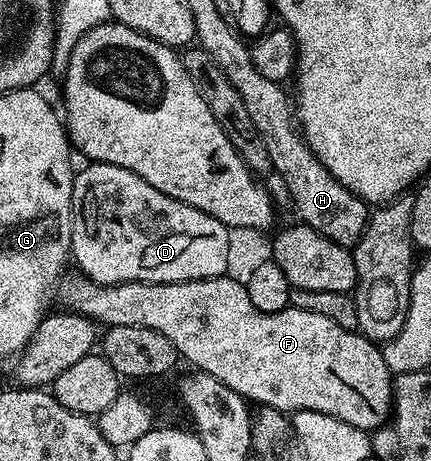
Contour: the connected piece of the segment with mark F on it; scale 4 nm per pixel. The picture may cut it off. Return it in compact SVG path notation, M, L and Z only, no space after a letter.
M83 274L75 275L69 275L58 288L58 296L64 299L65 309L89 316L102 326L146 326L166 334L166 338L174 342L177 353L183 359L185 356L193 369L226 382L230 390L253 405L276 408L285 414L330 414L367 433L387 424L391 417L394 374L386 366L383 351L359 331L346 330L338 326L338 322L322 318L322 314L310 314L310 310L291 306L281 312L260 312L258 306L250 302L247 287L241 281L239 284L231 280L228 274L173 284L147 284L141 280L125 284L95 284Z

